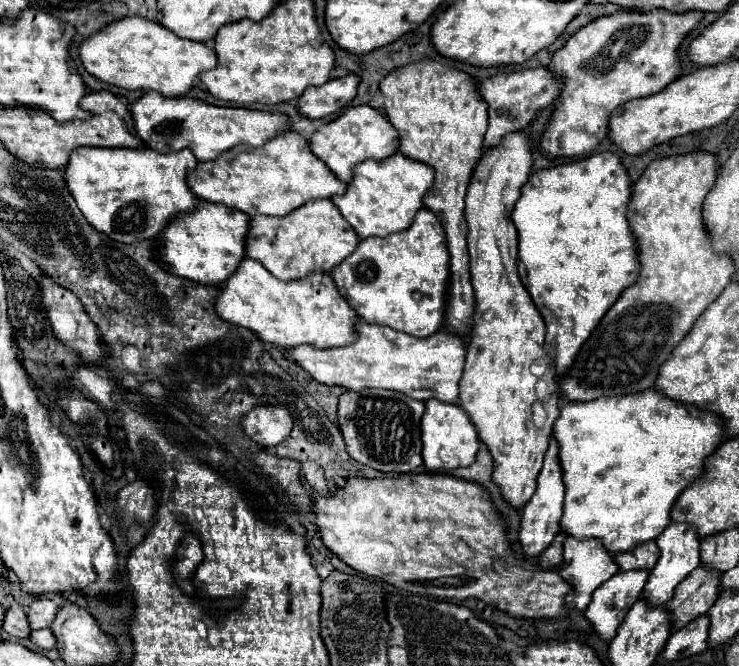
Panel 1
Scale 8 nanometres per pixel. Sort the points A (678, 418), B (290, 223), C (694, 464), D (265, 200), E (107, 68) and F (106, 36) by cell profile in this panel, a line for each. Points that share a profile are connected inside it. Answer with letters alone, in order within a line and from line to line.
A C
B
D
E F

